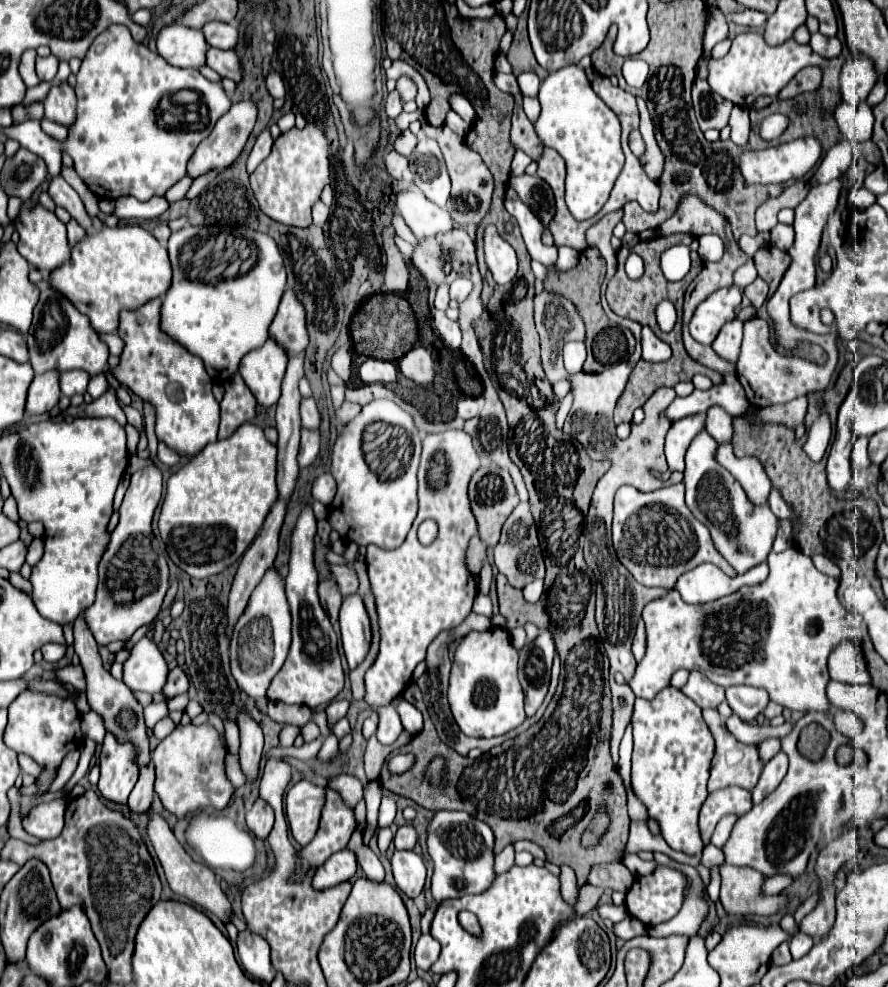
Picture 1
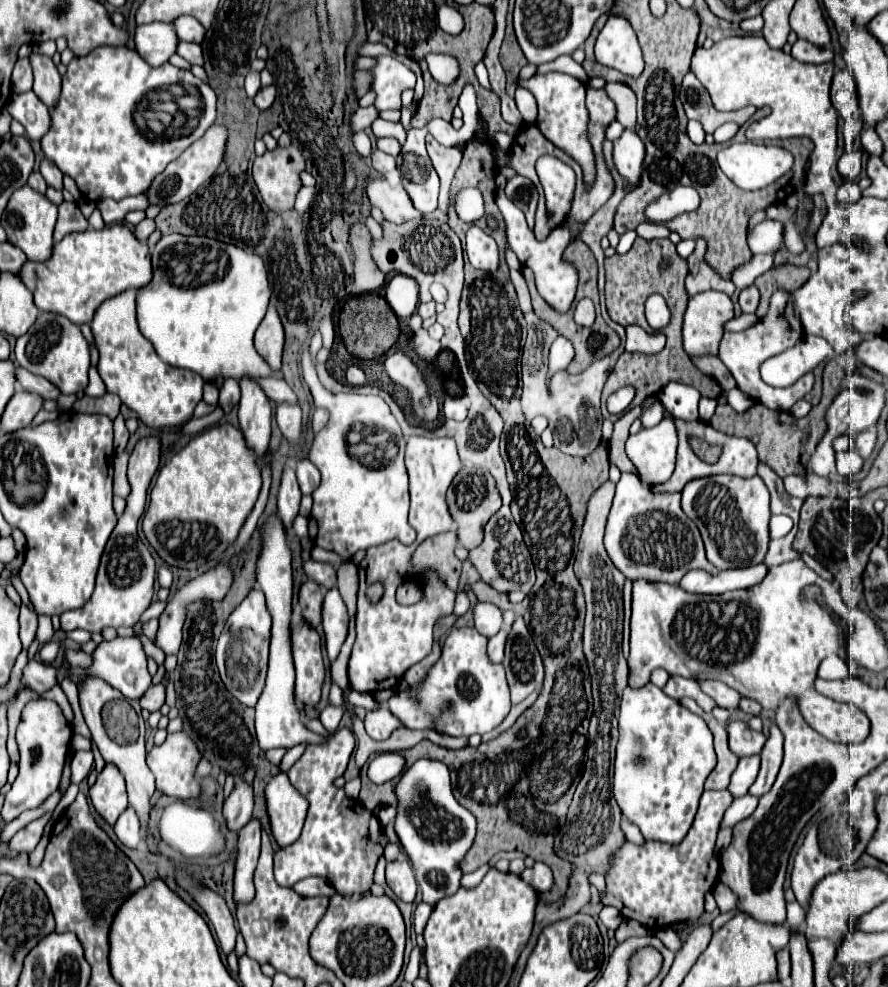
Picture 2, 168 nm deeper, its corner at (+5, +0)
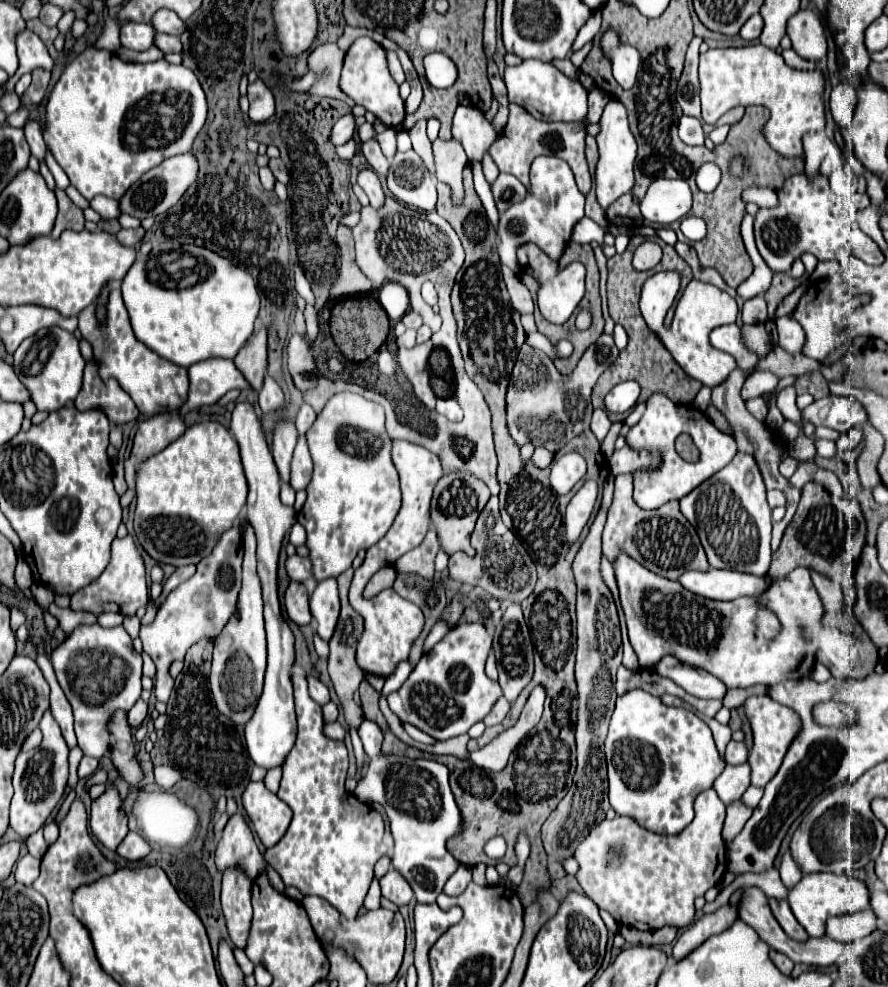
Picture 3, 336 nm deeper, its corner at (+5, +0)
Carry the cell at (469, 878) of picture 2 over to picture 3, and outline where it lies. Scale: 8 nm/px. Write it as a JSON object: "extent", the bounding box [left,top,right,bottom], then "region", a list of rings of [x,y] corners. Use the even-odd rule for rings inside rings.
{"extent":[445,867,471,895],"region":[[[459,867],[445,883],[445,893],[447,895],[459,895],[463,891],[463,887],[467,887],[467,883],[471,881],[471,869],[469,867]]]}

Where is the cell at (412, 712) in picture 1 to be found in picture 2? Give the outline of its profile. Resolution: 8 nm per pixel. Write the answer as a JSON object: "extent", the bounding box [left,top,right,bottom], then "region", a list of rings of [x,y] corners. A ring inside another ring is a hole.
{"extent":[387,627,511,737],"region":[[[453,627],[443,645],[441,659],[429,671],[425,683],[419,689],[411,689],[411,693],[395,693],[387,703],[391,713],[401,723],[405,721],[409,729],[437,729],[451,737],[489,733],[511,711],[505,669],[501,663],[489,659],[487,637],[473,627]],[[411,693],[415,693],[417,699]]]}

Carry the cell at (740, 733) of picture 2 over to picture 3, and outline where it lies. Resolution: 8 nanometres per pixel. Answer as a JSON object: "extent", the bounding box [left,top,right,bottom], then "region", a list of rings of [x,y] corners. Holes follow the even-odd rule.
{"extent":[725,741,747,765],"region":[[[729,741],[727,749],[725,749],[725,763],[727,763],[727,765],[747,763],[747,747],[745,747],[745,743]]]}

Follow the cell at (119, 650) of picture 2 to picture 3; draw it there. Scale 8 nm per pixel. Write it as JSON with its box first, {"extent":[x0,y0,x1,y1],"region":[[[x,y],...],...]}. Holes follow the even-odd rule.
{"extent":[51,623,141,759],"region":[[[99,623],[95,625],[79,625],[75,627],[63,643],[59,643],[53,651],[51,651],[51,663],[57,675],[57,681],[67,697],[67,701],[73,707],[73,717],[75,717],[75,735],[77,735],[77,743],[83,749],[85,755],[101,759],[107,751],[109,751],[109,717],[115,711],[129,711],[139,695],[141,695],[141,655],[133,649],[131,637],[129,633],[123,629],[123,625],[119,627],[101,627]]]}

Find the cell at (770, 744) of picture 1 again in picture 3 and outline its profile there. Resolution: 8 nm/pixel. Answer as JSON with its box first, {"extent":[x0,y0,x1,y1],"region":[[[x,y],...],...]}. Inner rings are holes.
{"extent":[713,763,749,805],"region":[[[747,763],[735,765],[735,767],[727,765],[725,771],[713,783],[713,789],[717,791],[719,799],[725,805],[741,799],[741,795],[747,787],[749,787],[749,767],[747,767]]]}

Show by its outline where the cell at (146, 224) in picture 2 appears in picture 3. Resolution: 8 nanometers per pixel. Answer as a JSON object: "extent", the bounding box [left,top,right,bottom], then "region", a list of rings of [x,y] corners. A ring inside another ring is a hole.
{"extent":[115,227,145,247],"region":[[[137,227],[135,231],[131,231],[131,229],[121,229],[115,237],[117,237],[117,241],[123,243],[125,247],[133,247],[133,245],[137,245],[137,243],[143,241],[143,235],[145,235],[143,227]]]}

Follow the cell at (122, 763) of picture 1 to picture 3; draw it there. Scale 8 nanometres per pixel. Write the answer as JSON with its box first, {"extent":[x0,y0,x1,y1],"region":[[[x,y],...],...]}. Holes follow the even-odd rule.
{"extent":[89,787,129,851],"region":[[[107,787],[107,791],[93,801],[89,827],[91,833],[111,851],[115,851],[129,833],[127,815],[121,811],[121,797],[115,787]]]}

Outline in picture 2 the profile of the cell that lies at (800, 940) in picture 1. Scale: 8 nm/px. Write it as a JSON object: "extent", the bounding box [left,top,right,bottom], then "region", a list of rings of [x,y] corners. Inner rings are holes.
{"extent":[787,901,805,933],"region":[[[797,901],[793,903],[787,903],[787,925],[793,933],[801,931],[803,925],[805,925],[805,909],[799,907]]]}

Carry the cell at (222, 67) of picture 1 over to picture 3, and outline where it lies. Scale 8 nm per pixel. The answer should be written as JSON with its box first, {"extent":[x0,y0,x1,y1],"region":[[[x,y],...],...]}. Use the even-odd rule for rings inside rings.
{"extent":[153,33,181,53],"region":[[[157,33],[153,45],[155,45],[157,49],[161,49],[163,53],[179,53],[179,51],[181,51],[179,39],[177,39],[177,37],[171,37],[171,35],[161,35],[161,33]]]}

